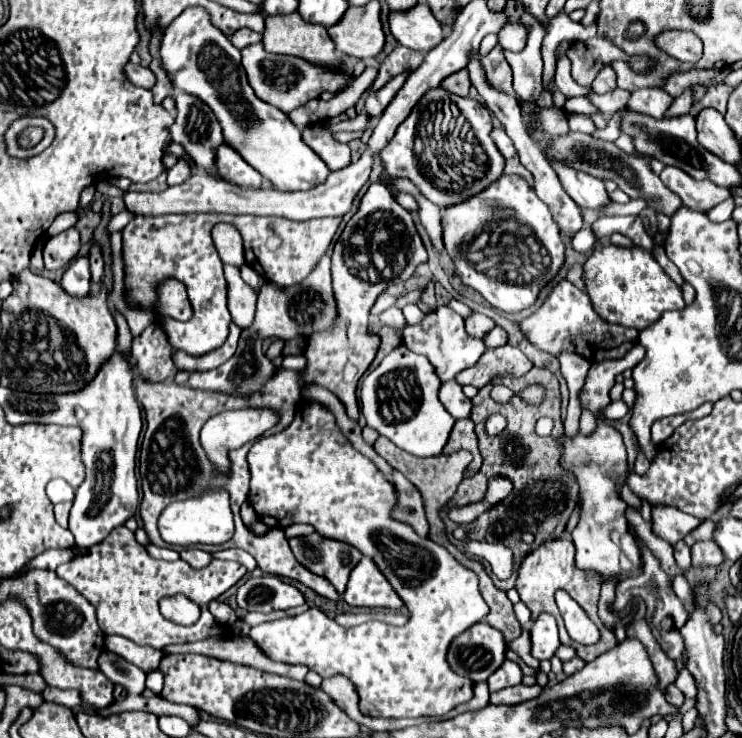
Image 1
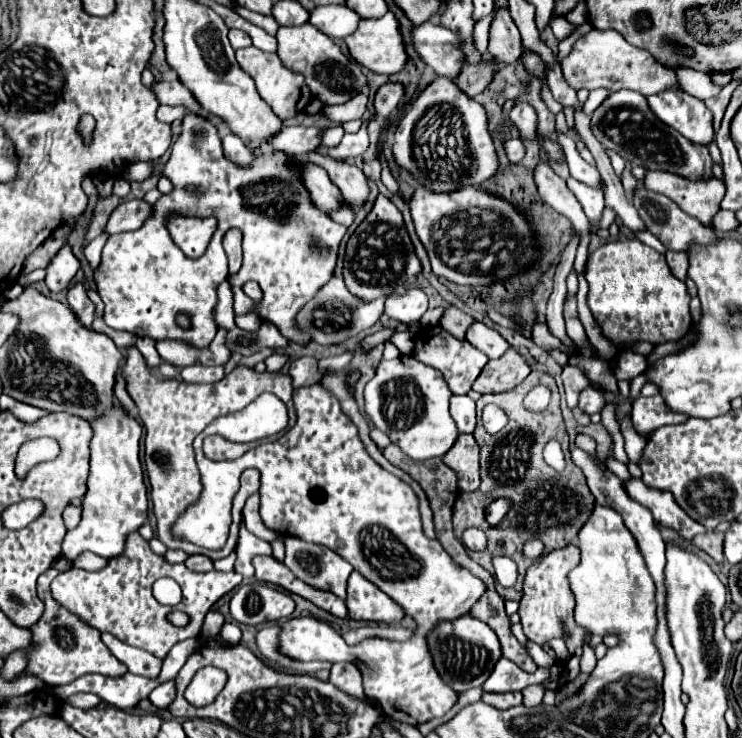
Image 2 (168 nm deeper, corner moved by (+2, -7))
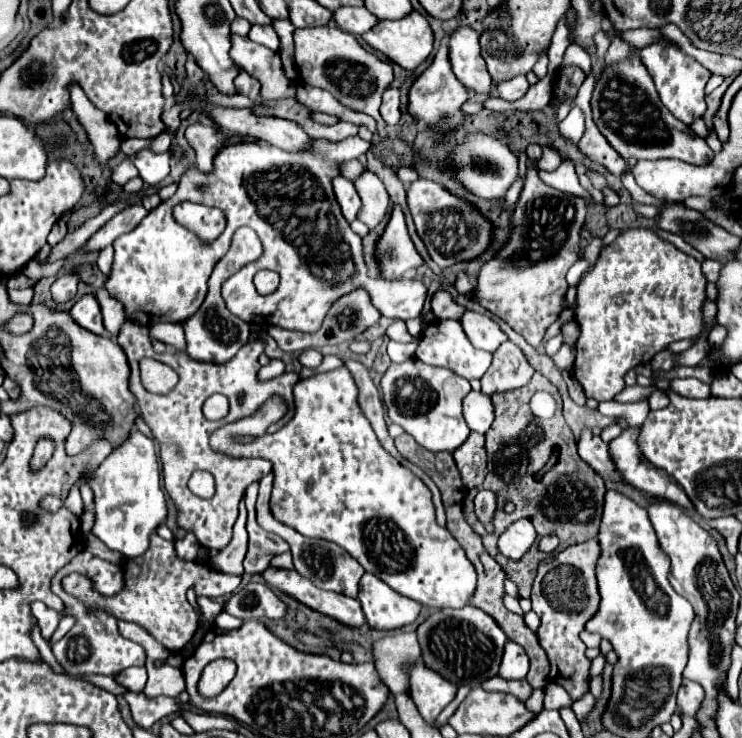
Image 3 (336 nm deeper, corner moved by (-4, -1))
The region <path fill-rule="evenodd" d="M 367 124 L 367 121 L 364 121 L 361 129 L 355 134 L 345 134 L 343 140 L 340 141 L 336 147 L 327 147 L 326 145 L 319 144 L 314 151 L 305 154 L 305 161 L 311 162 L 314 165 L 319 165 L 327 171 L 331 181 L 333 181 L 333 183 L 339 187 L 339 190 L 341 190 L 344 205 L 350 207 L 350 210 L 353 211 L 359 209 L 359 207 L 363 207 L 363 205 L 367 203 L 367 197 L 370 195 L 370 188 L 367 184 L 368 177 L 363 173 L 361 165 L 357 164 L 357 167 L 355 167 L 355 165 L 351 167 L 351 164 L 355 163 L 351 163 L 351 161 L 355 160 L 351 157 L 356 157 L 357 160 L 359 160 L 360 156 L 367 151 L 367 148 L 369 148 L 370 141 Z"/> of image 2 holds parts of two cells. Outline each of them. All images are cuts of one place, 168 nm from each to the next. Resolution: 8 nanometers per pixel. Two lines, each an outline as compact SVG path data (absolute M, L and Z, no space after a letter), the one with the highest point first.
M364 121L361 129L355 134L345 134L343 140L336 147L327 147L326 145L319 144L314 152L331 157L336 161L348 162L355 160L351 157L356 157L359 160L370 144L367 124L367 121Z
M314 151L305 154L305 161L319 165L327 171L331 181L341 190L344 205L350 207L350 210L355 211L367 203L370 188L367 184L368 177L363 173L361 165L351 167L355 162L336 161Z

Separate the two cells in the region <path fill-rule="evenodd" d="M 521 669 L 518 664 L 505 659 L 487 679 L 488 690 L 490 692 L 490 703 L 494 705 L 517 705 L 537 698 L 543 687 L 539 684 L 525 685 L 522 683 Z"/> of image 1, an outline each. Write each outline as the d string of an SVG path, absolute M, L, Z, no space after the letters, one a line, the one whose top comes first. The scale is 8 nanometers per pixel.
M505 659L504 664L500 665L498 670L487 679L488 690L492 693L503 690L503 688L516 686L516 684L522 683L524 676L518 664Z
M519 683L516 686L490 693L490 703L494 705L517 705L537 698L542 690L543 687L536 683L532 685Z

